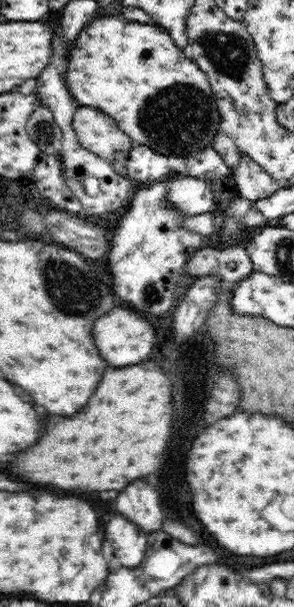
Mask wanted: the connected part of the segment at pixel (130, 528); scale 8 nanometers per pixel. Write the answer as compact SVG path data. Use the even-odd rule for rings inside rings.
M119 514L111 516L105 524L107 540L115 550L113 562L123 567L135 568L144 562L148 533Z

